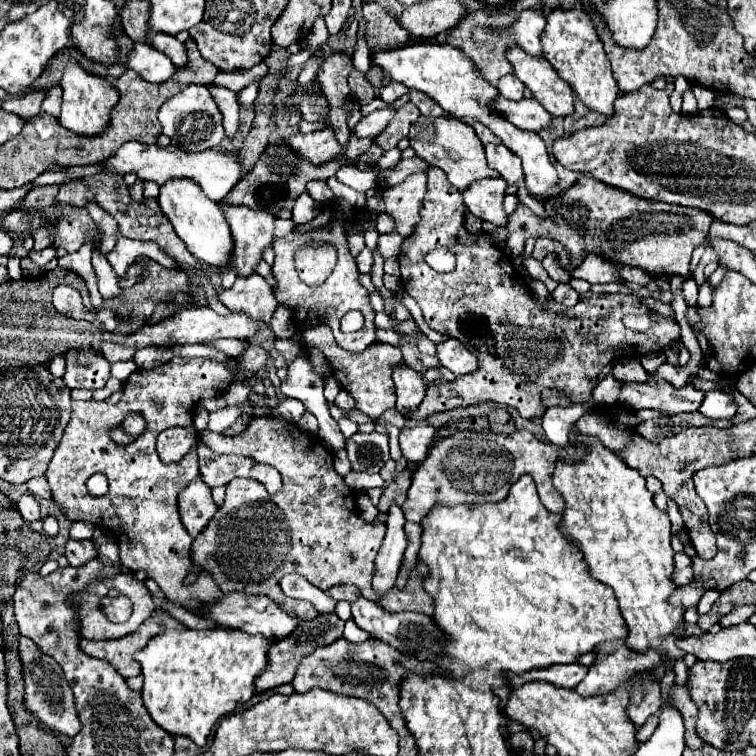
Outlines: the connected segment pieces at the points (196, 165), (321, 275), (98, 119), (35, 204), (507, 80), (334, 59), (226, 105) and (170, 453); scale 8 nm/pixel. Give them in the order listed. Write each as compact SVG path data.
M123 144L107 162L111 172L135 172L143 180L155 180L159 186L169 180L193 180L201 186L203 194L215 202L223 200L225 194L243 178L243 166L239 160L239 152L235 150L205 150L205 152L185 152L179 148L157 146L157 144Z
M305 244L295 250L295 264L299 278L309 286L319 286L327 280L337 262L337 248L333 244Z
M77 60L67 62L63 78L61 78L61 86L63 86L63 110L61 110L59 122L65 128L83 136L93 136L93 134L103 132L109 120L109 112L119 100L117 88L111 86L107 78L87 72Z
M59 184L55 186L35 186L27 196L25 196L25 204L19 206L27 206L27 208L43 208L43 206L51 206L55 202L55 194L61 190Z
M507 74L499 80L499 92L501 96L509 98L509 100L521 100L523 92L525 92L525 84L521 80L517 80L515 74Z
M333 54L319 66L319 82L323 86L323 94L329 106L343 106L349 98L349 56L347 54Z
M209 86L211 96L215 98L221 114L223 114L223 126L225 126L225 134L229 138L233 138L233 134L239 130L239 102L237 96L225 88L217 88L217 86Z
M193 426L169 428L157 438L157 452L163 462L181 460L197 444L197 430Z

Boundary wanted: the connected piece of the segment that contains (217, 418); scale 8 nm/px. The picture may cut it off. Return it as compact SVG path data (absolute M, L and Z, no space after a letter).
M243 402L243 404L239 404L239 406L227 406L227 408L223 408L223 410L211 412L211 414L209 414L209 426L207 426L207 428L213 430L213 432L217 432L217 434L221 434L223 430L227 430L227 428L241 416L245 404L249 404L249 402Z

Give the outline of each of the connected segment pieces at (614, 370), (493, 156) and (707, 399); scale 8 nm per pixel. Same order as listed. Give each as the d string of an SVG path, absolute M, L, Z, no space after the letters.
M629 360L629 362L613 362L611 364L611 376L615 376L615 380L619 382L629 382L629 380L645 380L647 372L645 368L637 362L637 360Z
M487 144L485 154L487 154L489 166L495 168L509 186L519 184L523 180L521 158L517 154L513 154L505 144Z
M711 390L711 392L705 392L699 412L709 418L733 418L737 412L737 406L727 392Z

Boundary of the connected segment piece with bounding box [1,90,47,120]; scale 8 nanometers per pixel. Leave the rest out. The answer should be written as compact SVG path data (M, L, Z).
M33 90L21 98L15 98L15 100L7 100L1 104L3 110L7 112L13 112L17 116L23 116L25 120L37 116L41 112L41 102L45 100L47 92L45 90Z

